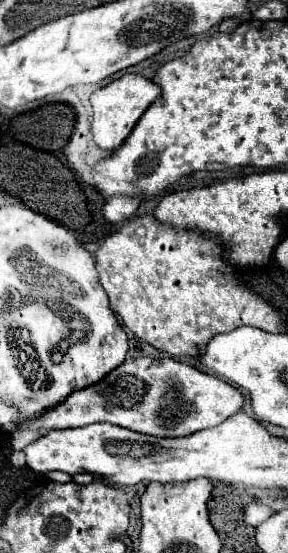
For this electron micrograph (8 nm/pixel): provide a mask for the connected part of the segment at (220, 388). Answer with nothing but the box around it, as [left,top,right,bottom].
[21,356,243,438]

